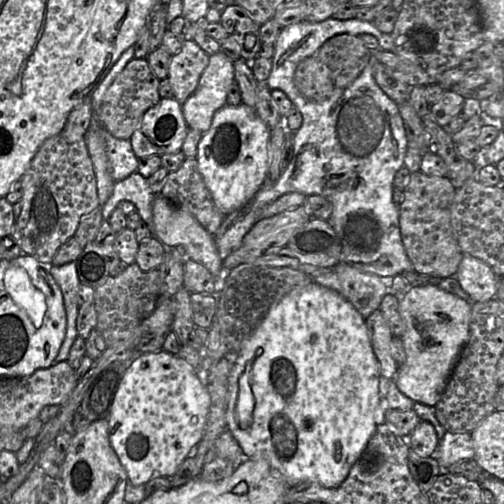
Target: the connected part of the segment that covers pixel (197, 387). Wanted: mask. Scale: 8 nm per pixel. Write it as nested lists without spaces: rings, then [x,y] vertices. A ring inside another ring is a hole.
[[[163,349],[143,353],[132,361],[117,389],[109,416],[109,441],[134,486],[146,484],[156,477],[172,477],[187,458],[189,450],[203,435],[210,407],[210,395],[189,364]]]

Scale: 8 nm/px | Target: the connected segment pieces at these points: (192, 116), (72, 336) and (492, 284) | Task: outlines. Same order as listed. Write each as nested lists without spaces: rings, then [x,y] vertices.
[[[222,51],[209,56],[196,90],[182,104],[189,129],[205,133],[216,111],[227,105],[227,94],[234,82],[233,63]]]
[[[70,262],[61,266],[51,266],[50,274],[59,286],[66,312],[66,334],[55,363],[67,361],[71,346],[78,337],[76,320],[78,314],[77,291],[80,281],[77,275],[76,262]]]
[[[464,254],[455,276],[472,302],[485,302],[496,297],[498,275],[482,260]]]

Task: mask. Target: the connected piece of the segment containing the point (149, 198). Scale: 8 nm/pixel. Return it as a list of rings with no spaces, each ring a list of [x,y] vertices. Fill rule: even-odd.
[[[136,171],[127,178],[115,182],[111,196],[100,208],[103,220],[109,218],[120,201],[129,201],[135,205],[136,212],[153,233],[154,197],[155,194],[151,191],[147,179]]]

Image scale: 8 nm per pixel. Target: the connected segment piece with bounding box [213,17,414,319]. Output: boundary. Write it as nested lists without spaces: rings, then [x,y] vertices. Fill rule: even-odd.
[[[332,17],[322,22],[304,20],[281,29],[274,43],[272,67],[266,82],[270,90],[284,92],[302,115],[301,127],[293,133],[293,155],[279,179],[274,183],[266,183],[265,181],[265,184],[249,202],[240,209],[226,215],[221,226],[213,235],[219,255],[224,259],[242,245],[244,236],[260,219],[263,208],[280,196],[289,192],[300,192],[306,196],[320,195],[325,197],[333,205],[333,211],[327,221],[334,229],[341,244],[340,263],[313,277],[313,280],[342,295],[364,319],[379,309],[385,294],[390,293],[390,279],[405,271],[414,270],[401,239],[399,207],[392,199],[394,175],[404,165],[404,157],[408,147],[403,120],[399,113],[399,105],[391,100],[375,82],[372,65],[378,61],[372,56],[359,76],[343,90],[341,95],[333,95],[321,102],[309,101],[300,94],[294,83],[294,74],[297,66],[304,59],[311,56],[335,35],[360,36],[361,34],[371,34],[375,37],[375,31],[377,28],[366,20],[356,18],[338,20]]]

